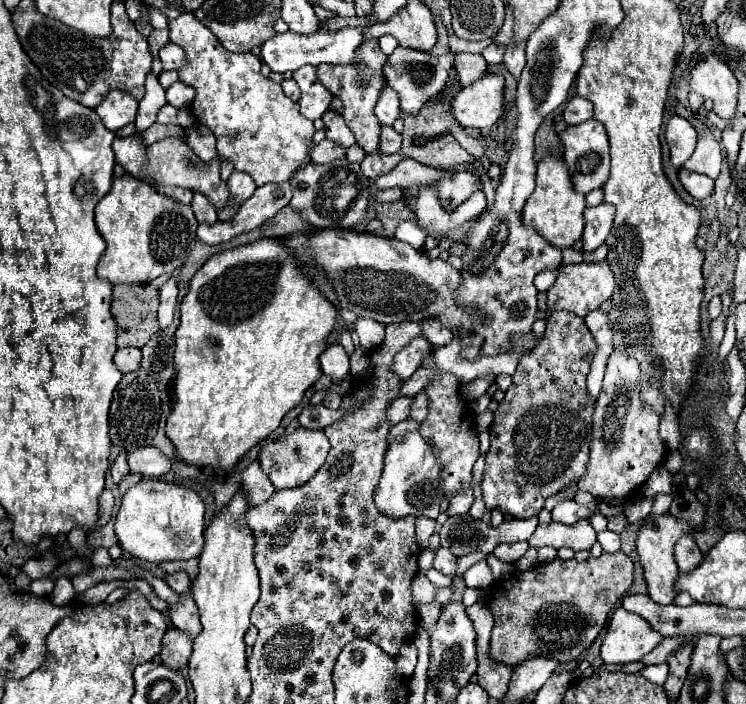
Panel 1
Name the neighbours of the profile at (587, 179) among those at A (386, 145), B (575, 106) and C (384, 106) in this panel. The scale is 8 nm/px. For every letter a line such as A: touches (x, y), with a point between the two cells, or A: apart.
A: apart
B: touches (581, 122)
C: apart

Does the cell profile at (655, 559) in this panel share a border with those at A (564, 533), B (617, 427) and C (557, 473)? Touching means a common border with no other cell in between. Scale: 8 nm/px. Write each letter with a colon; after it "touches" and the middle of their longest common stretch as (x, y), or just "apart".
A: apart
B: apart
C: apart

